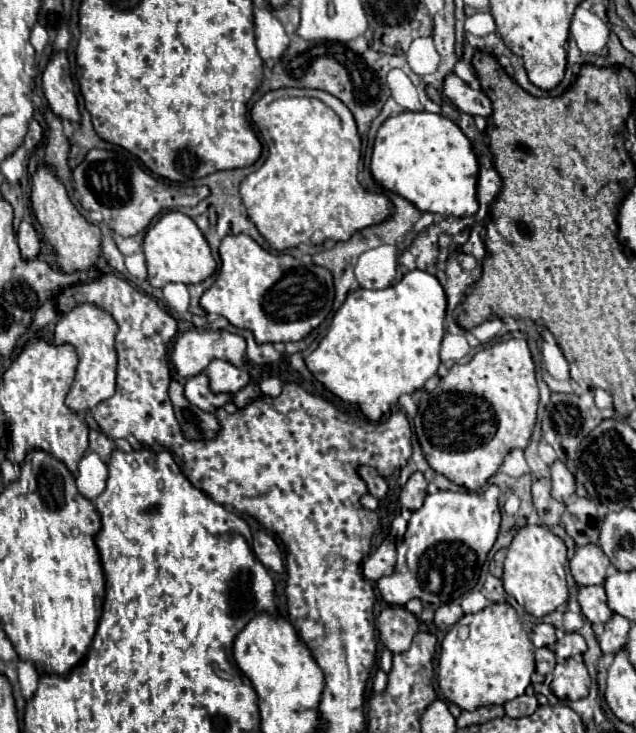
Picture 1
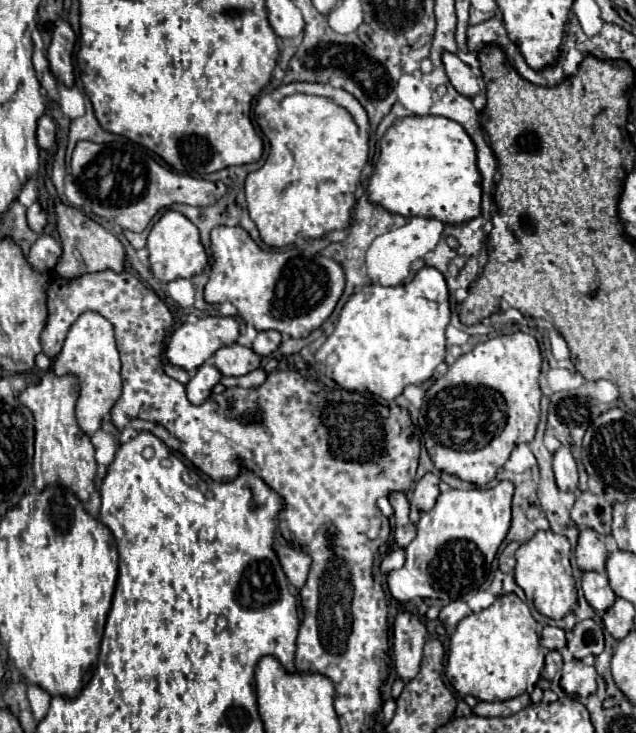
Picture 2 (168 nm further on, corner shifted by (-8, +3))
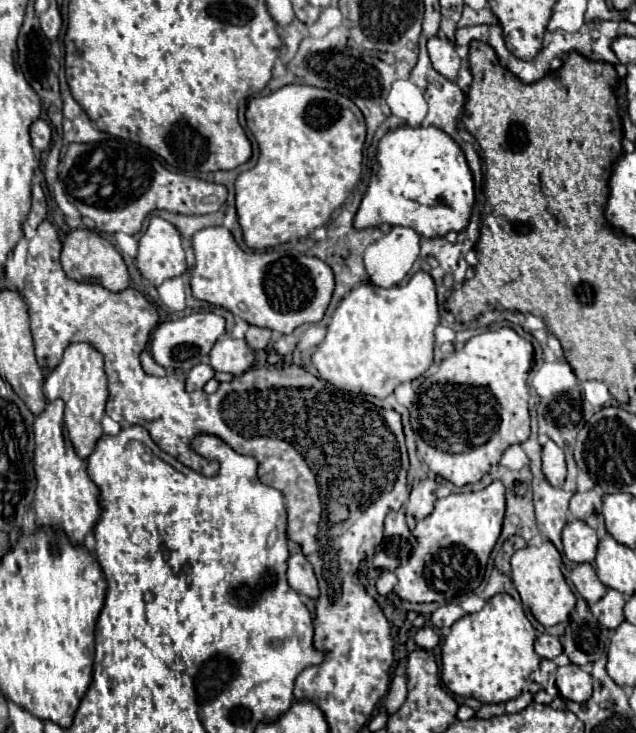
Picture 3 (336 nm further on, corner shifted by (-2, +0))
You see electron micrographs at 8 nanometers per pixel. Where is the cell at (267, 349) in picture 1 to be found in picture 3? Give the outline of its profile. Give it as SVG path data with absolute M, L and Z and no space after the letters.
M249 327L247 335L245 335L245 341L253 351L265 349L269 345L269 341L271 341L271 331L269 329L261 329L261 327Z

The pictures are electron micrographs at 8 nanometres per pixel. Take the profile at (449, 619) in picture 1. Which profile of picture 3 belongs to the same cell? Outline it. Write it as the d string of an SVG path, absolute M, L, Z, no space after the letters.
M450 601L447 605L441 605L433 615L431 615L431 623L433 627L447 631L455 621L459 621L461 617L465 617L467 613L461 609L461 606L454 601Z

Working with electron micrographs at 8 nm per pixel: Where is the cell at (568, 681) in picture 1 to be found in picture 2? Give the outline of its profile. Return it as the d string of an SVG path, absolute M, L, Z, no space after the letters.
M581 660L565 662L563 676L561 676L561 688L567 694L587 698L597 690L597 672L593 666L583 664Z

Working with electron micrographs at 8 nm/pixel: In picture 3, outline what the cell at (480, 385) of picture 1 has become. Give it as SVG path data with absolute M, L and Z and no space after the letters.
M513 329L485 331L471 337L459 351L447 357L433 375L423 379L417 399L411 407L411 425L415 431L417 455L427 463L429 471L451 481L457 487L481 481L483 475L495 467L503 451L529 437L529 411L527 411L527 377L533 361L533 345L519 337Z

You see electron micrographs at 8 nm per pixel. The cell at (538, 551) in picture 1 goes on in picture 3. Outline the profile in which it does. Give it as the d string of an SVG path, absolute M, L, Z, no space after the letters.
M543 541L543 545L539 547L527 545L515 551L515 555L511 557L511 579L521 595L521 604L531 609L533 617L541 625L551 627L569 619L569 613L575 607L575 595L561 573L561 555L551 541Z

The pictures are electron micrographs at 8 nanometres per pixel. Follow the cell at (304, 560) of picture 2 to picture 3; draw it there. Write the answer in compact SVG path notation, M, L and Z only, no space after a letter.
M293 553L287 559L287 581L301 595L307 595L313 599L315 599L315 595L319 595L313 567L311 567L311 563L307 563L303 553Z

